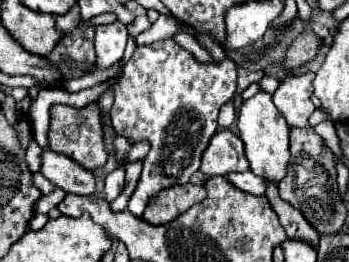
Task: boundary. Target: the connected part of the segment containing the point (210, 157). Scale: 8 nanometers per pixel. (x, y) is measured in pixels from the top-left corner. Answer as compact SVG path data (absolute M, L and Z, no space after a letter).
M219 130L209 142L209 150L205 150L201 160L201 172L205 176L227 176L231 172L249 170L249 162L243 154L241 138L231 130Z

